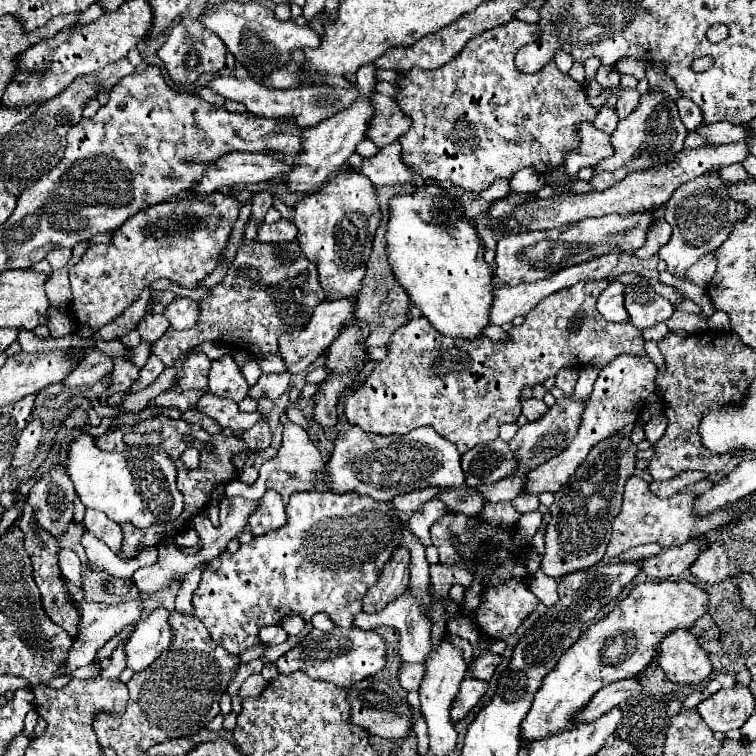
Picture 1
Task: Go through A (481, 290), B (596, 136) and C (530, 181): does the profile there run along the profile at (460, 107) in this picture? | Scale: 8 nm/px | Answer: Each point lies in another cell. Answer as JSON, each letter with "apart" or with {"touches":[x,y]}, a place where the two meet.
{"A":{"touches":[434,183]},"B":{"touches":[578,138]},"C":{"touches":[527,167]}}

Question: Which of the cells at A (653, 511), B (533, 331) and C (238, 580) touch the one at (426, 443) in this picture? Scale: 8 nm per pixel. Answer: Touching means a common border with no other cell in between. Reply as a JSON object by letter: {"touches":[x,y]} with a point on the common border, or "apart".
{"A":"apart","B":{"touches":[410,431]},"C":{"touches":[361,495]}}

